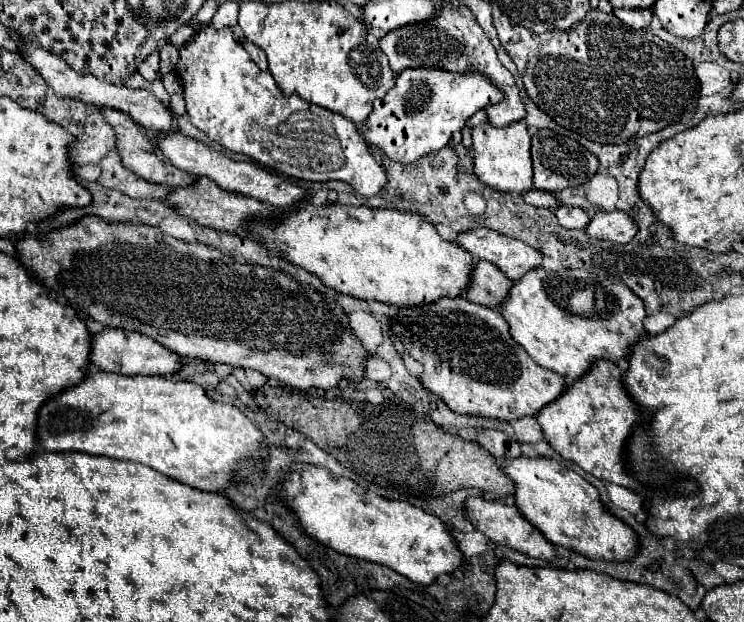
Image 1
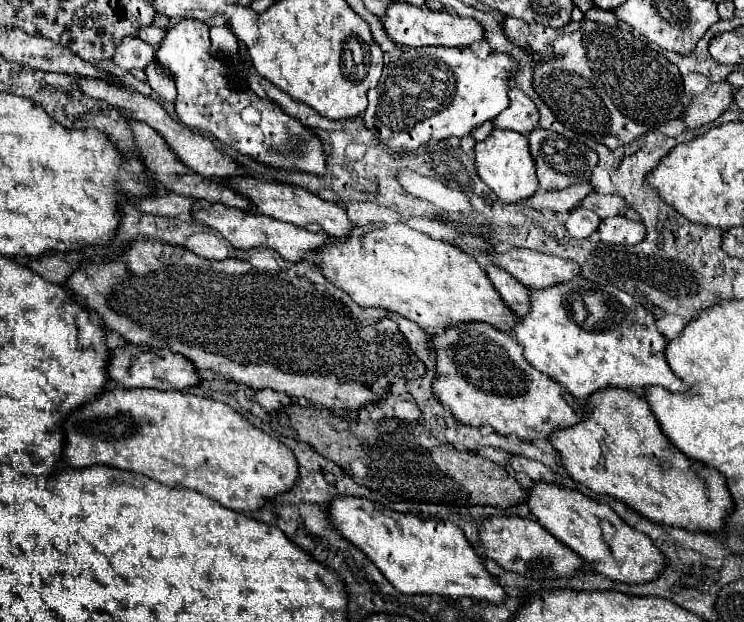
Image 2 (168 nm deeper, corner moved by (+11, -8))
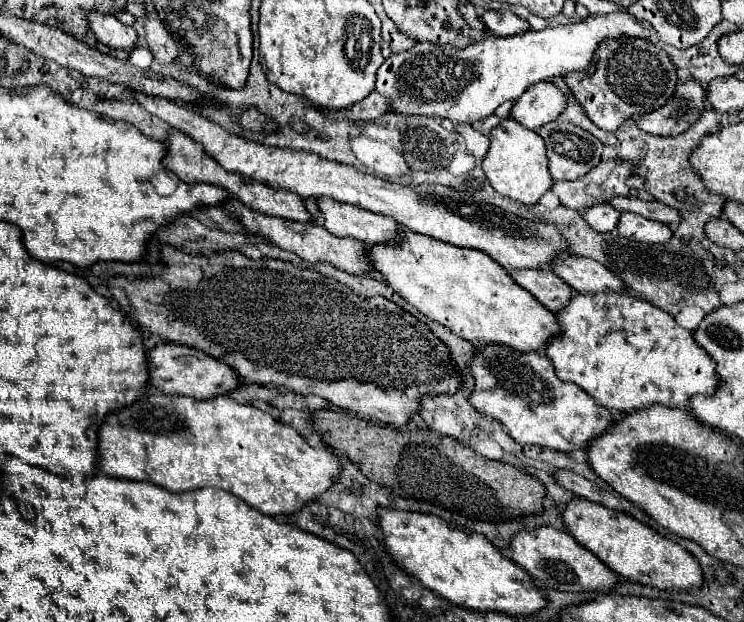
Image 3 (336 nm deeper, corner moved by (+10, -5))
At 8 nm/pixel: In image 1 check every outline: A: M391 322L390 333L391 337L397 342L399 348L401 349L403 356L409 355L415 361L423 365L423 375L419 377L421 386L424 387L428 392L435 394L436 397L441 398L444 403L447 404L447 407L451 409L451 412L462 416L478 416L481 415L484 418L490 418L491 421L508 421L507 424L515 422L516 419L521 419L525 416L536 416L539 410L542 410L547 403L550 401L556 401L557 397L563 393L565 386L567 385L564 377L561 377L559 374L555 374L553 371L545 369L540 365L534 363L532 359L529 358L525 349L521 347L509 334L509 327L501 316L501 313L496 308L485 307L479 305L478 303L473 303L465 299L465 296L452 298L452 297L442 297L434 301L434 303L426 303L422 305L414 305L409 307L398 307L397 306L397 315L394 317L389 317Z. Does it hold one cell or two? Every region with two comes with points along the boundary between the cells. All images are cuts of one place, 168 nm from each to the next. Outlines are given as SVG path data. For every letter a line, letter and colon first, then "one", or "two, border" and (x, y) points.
A: one

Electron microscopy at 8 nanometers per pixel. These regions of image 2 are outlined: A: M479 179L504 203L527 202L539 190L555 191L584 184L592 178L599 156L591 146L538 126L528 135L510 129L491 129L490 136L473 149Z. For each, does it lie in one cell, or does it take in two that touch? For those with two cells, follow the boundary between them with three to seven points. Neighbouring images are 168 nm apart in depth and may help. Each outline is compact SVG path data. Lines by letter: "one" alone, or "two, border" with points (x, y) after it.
A: two, border (527, 138), (529, 151), (535, 165), (535, 175), (539, 189)

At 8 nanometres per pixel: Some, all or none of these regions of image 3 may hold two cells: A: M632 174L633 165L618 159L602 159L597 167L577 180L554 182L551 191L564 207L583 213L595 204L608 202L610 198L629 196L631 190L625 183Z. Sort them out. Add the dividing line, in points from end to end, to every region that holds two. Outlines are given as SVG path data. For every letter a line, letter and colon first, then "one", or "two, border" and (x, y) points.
A: one

